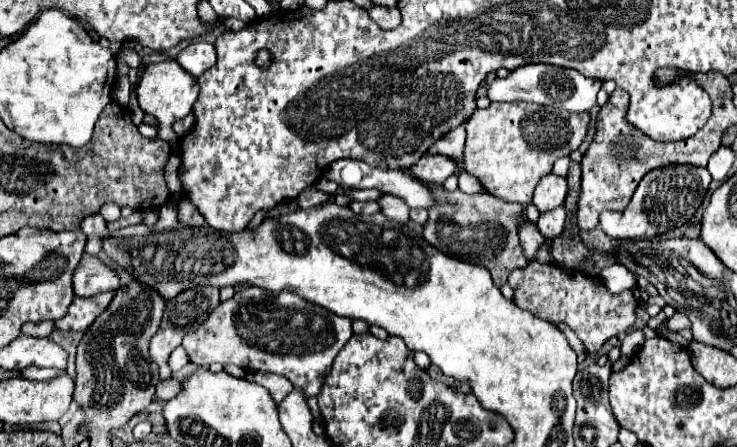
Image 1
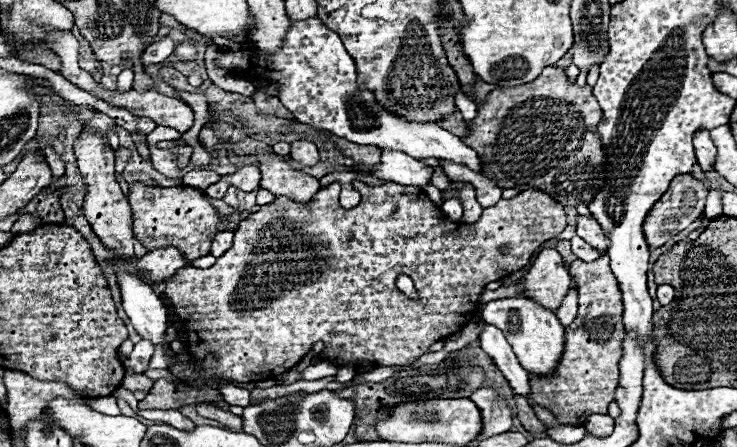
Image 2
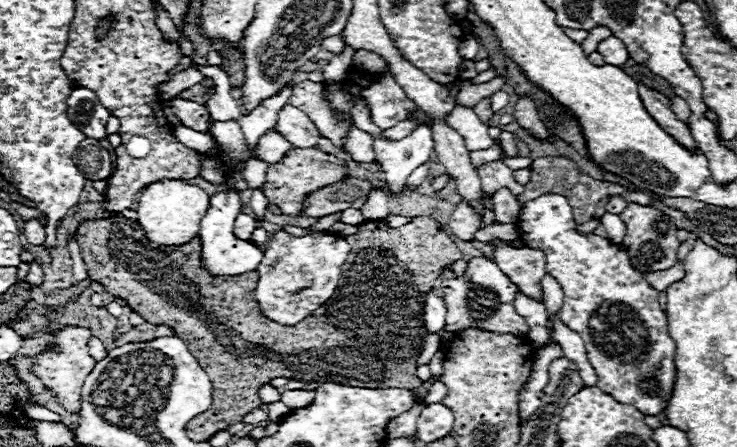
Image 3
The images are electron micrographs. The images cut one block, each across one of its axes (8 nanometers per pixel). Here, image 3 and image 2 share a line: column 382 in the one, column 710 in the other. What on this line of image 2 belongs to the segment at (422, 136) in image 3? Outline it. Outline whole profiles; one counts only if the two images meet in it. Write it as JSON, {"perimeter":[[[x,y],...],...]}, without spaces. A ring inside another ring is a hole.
{"perimeter":[[[700,130],[694,134],[694,150],[696,150],[696,158],[698,164],[702,166],[704,172],[712,172],[714,170],[714,162],[716,162],[716,146],[710,140],[708,130]]]}

